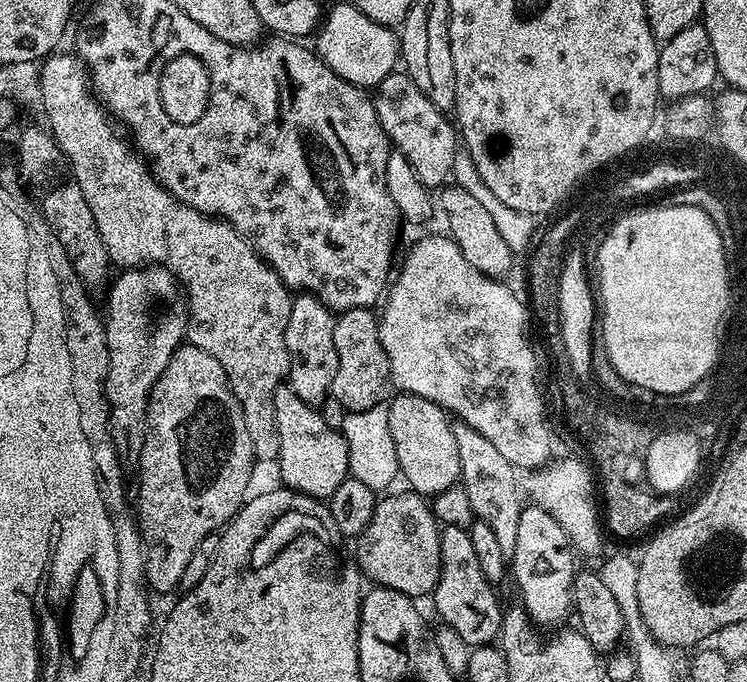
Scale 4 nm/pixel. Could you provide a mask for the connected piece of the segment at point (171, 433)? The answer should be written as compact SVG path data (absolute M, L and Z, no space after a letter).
M187 342L181 344L180 349L170 358L166 370L162 370L162 378L158 378L158 382L152 388L152 395L148 398L148 429L144 435L144 445L140 451L138 461L138 469L140 468L140 497L134 500L134 504L135 507L136 504L140 507L138 527L140 538L144 541L144 579L147 587L153 593L171 593L173 590L179 589L180 579L186 571L186 565L190 563L194 550L205 543L204 539L211 532L213 534L219 533L227 525L228 521L244 507L246 497L249 495L248 483L252 480L252 464L254 465L254 457L250 446L250 434L246 431L246 418L242 418L242 406L238 402L238 398L234 398L218 358L206 354L206 350L202 350L193 344Z

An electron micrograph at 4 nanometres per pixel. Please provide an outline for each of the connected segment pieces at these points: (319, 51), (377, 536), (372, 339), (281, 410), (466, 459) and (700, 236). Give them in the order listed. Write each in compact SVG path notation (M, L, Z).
M352 2L336 4L329 12L327 9L326 15L321 19L319 29L315 33L315 40L314 51L320 60L326 62L326 66L330 66L330 70L334 70L334 74L338 74L338 78L346 78L346 82L365 90L375 89L376 85L382 82L382 78L397 71L398 61L401 59L399 35L389 25L379 24L366 18L366 14L362 14L362 10L358 10L355 3Z
M411 490L403 491L393 491L377 499L372 520L355 541L354 559L361 573L377 585L392 588L404 596L428 598L435 592L440 577L441 525L425 497Z
M351 308L336 316L334 326L334 350L338 350L338 374L334 374L331 396L338 398L346 412L370 410L370 406L378 406L389 395L390 377L388 375L388 359L386 350L380 341L380 322L372 308Z
M281 386L274 394L274 414L278 418L280 439L279 483L293 492L301 492L321 502L327 501L350 476L348 441L343 431L327 425L319 407L302 402L302 398L298 398L298 394L287 386Z
M455 421L452 429L455 441L458 442L460 482L469 495L473 515L490 526L490 530L497 536L502 556L510 560L517 545L518 523L521 522L521 510L524 507L518 492L517 469L488 438L484 438L464 421Z
M687 202L687 204L668 204L665 208L651 206L646 213L641 213L640 216L629 217L628 220L624 220L623 224L607 229L603 236L604 241L601 242L600 249L596 252L596 268L600 271L598 300L602 305L602 320L604 316L604 344L608 347L606 358L612 363L614 371L626 382L630 382L634 386L642 386L651 392L668 396L677 396L686 390L690 390L717 365L718 357L722 351L720 323L724 320L724 311L727 313L730 308L727 258L724 254L723 240L719 236L715 222L703 209L697 207L692 202Z

